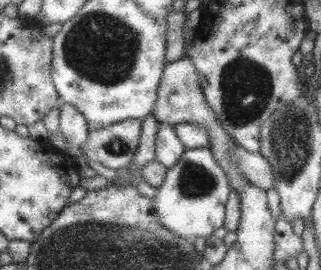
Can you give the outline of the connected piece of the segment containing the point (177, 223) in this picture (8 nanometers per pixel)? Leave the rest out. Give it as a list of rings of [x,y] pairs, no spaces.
[[[202,147],[185,149],[178,162],[167,169],[164,180],[157,188],[154,198],[151,199],[157,221],[171,233],[192,240],[198,236],[204,236],[206,238],[212,235],[213,230],[223,226],[225,202],[230,193],[231,188],[225,172],[216,164],[209,147]]]

